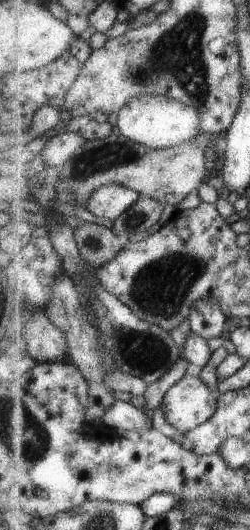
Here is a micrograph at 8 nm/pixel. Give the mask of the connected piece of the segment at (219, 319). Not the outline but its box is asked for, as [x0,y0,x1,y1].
[191,297,230,339]

